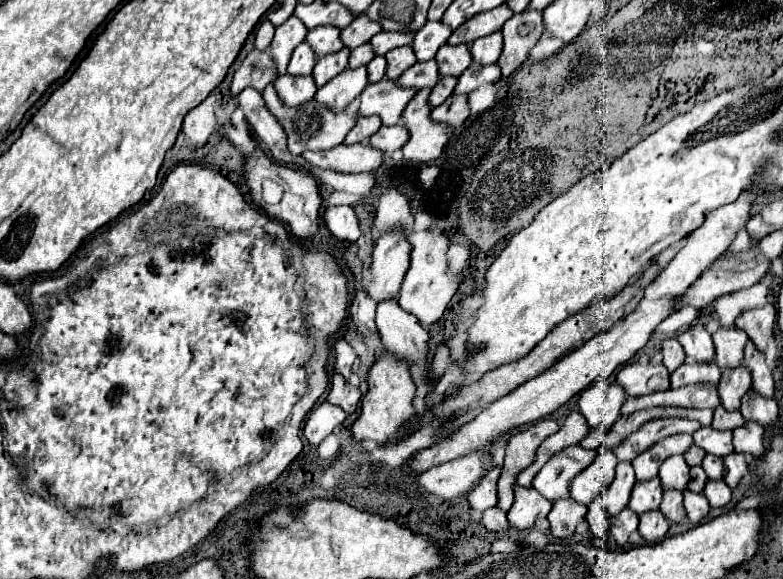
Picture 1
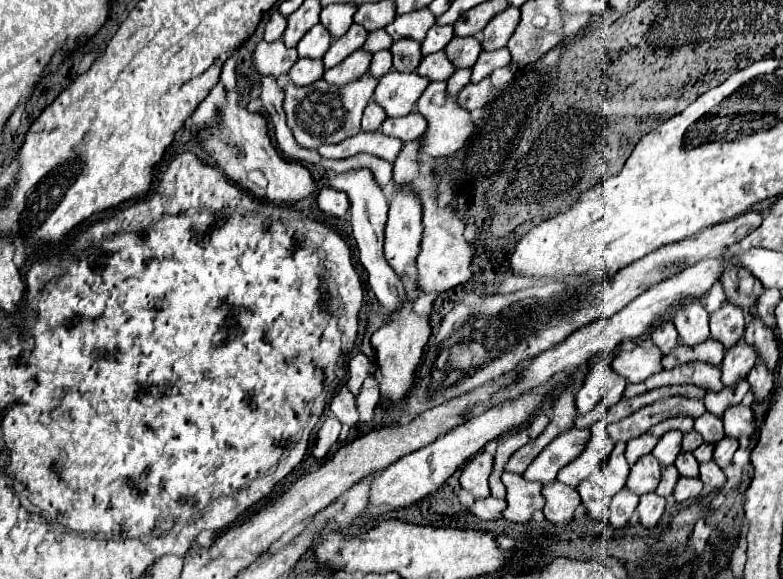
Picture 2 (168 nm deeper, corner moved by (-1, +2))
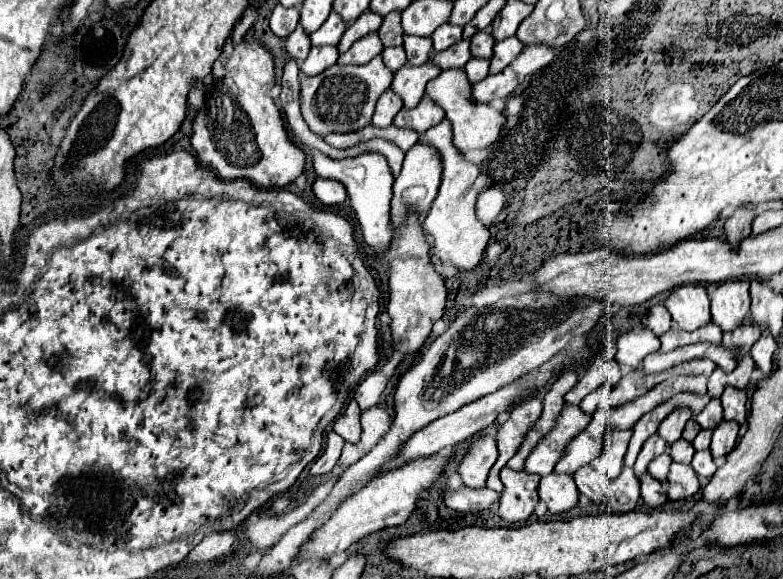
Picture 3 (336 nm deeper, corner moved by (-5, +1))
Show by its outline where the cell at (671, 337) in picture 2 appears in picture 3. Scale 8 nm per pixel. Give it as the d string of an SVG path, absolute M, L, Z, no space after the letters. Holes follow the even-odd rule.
M656 304L656 306L652 306L652 308L648 310L648 314L646 314L646 318L644 318L644 326L650 328L656 336L660 336L662 332L670 330L670 326L672 326L672 316L670 316L670 312L664 308L664 304Z

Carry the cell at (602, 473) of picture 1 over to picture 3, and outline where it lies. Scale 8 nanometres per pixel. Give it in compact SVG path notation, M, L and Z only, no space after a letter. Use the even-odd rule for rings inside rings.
M600 408L594 412L590 424L568 442L564 456L554 466L554 472L574 474L580 466L586 466L594 458L598 458L602 454L606 428L608 428L608 410Z

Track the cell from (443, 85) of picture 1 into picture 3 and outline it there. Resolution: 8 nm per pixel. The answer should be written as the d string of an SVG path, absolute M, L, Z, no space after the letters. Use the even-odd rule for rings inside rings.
M472 58L466 66L466 74L470 76L472 84L484 80L488 76L488 68L490 68L490 60L484 60L484 58Z

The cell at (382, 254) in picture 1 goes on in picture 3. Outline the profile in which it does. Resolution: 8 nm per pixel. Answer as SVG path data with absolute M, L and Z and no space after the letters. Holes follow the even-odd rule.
M416 144L406 152L402 172L394 180L394 198L392 198L392 226L398 228L404 224L406 216L410 212L416 212L418 216L424 216L430 210L430 204L434 202L438 194L438 186L442 180L442 158L430 144Z

